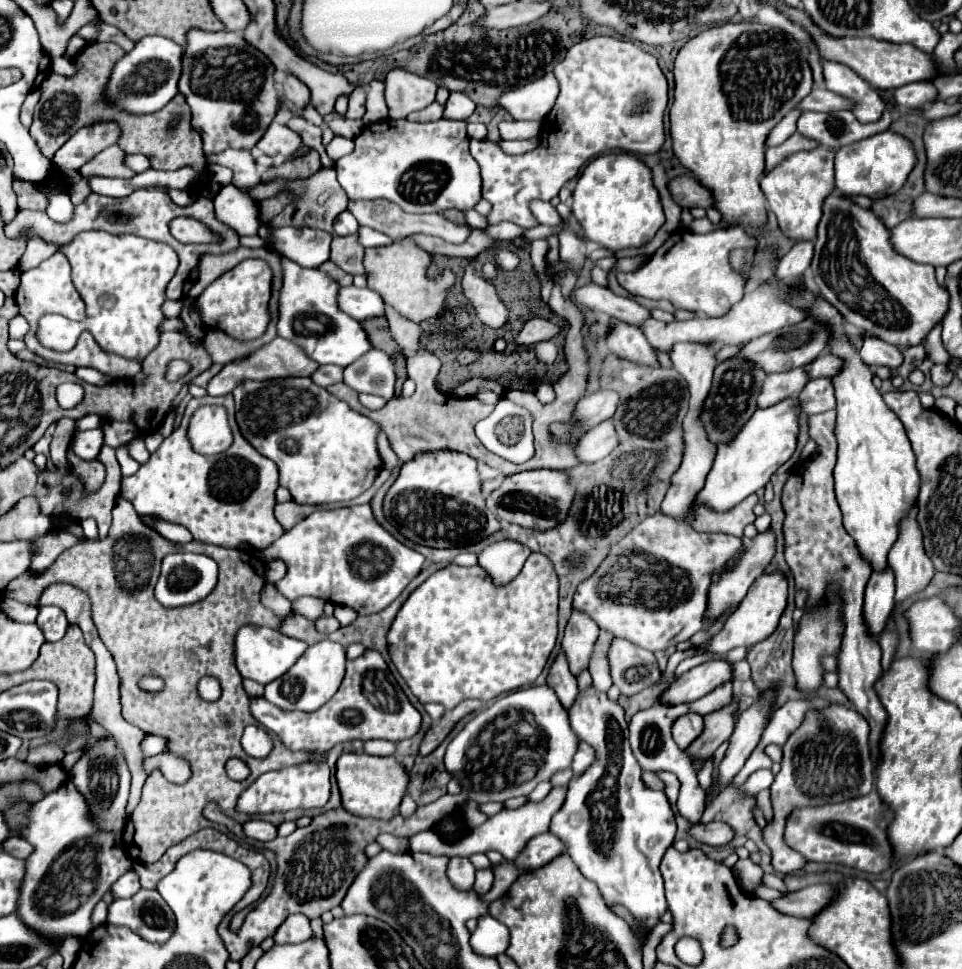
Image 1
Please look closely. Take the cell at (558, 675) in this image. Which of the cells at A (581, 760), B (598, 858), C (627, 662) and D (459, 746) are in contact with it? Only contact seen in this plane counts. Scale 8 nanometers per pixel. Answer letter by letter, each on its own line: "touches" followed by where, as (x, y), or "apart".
A: apart
B: touches (574, 701)
C: apart
D: touches (557, 697)

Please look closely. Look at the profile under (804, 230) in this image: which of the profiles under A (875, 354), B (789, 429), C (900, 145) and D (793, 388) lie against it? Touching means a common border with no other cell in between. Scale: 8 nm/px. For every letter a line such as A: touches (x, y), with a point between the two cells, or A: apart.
A: apart
B: apart
C: touches (834, 170)
D: apart

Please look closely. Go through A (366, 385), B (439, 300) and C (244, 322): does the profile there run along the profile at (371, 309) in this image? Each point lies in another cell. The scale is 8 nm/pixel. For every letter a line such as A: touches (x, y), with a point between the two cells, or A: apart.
A: apart
B: touches (379, 294)
C: apart

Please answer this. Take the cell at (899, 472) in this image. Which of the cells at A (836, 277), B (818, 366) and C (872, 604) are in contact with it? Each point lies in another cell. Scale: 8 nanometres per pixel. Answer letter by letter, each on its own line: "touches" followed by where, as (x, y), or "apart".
A: touches (831, 305)
B: touches (839, 357)
C: touches (881, 570)

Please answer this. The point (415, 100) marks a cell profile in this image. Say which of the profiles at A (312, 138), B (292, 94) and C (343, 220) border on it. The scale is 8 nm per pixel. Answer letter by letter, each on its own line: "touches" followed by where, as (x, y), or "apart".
A: apart
B: apart
C: apart

